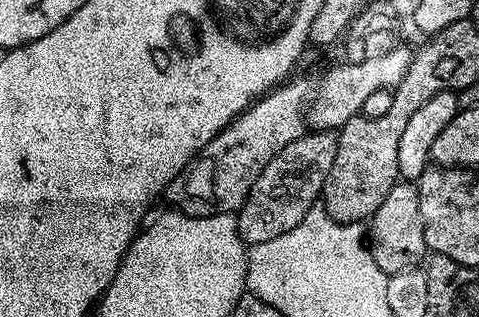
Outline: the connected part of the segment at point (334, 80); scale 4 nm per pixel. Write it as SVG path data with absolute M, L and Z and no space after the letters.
M405 44L392 47L380 56L372 56L372 60L359 62L343 61L342 66L334 66L322 78L322 83L316 86L312 97L304 111L307 125L313 130L337 131L348 120L359 117L362 113L364 100L368 100L371 92L393 90L404 80L404 72L408 72L412 50Z

